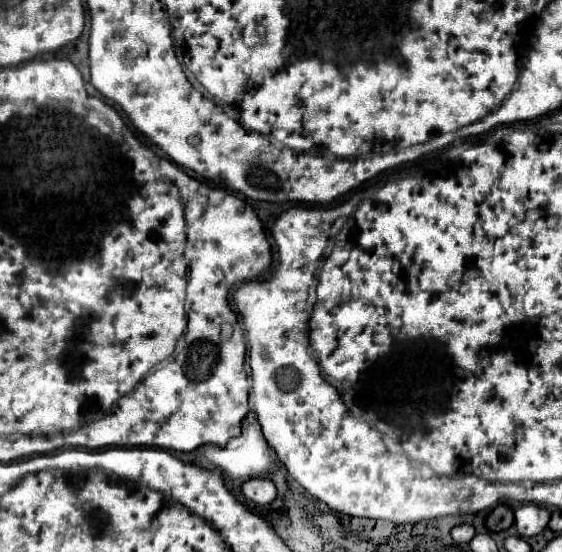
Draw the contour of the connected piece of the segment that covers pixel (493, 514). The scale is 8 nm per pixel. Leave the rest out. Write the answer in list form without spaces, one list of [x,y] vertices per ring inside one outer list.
[[[497,506],[497,508],[493,508],[489,512],[487,520],[485,520],[485,526],[491,532],[507,530],[511,524],[513,524],[513,510],[509,506]]]

